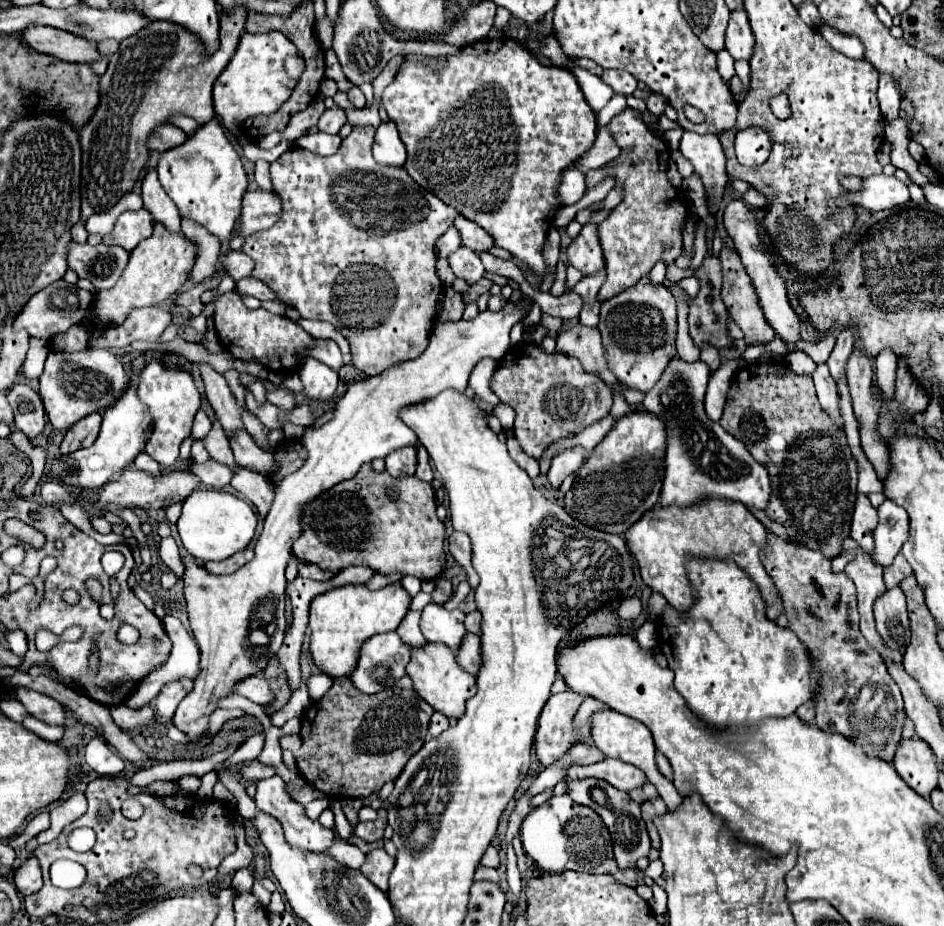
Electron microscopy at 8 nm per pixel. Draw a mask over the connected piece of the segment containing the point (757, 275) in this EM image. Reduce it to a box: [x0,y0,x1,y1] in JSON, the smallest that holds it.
[724,201,802,353]

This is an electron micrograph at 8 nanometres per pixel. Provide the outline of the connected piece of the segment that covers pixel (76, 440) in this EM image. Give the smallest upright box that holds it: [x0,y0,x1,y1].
[60,413,102,453]

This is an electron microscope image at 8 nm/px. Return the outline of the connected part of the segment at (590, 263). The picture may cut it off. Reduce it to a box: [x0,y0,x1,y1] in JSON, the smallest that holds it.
[568,225,604,275]

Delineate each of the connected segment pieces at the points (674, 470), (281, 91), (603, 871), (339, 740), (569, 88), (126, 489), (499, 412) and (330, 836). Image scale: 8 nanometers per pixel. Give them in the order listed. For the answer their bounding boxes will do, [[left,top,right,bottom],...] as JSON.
[[644,357,770,509],[214,31,304,135],[520,795,638,887],[296,677,434,799],[382,37,596,279],[90,469,200,515],[493,403,515,436],[254,775,334,853]]

